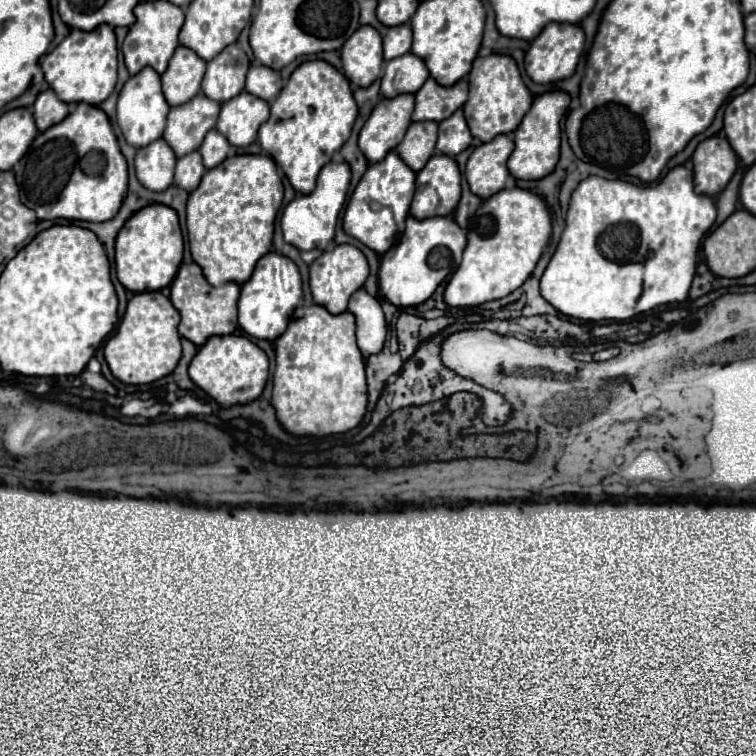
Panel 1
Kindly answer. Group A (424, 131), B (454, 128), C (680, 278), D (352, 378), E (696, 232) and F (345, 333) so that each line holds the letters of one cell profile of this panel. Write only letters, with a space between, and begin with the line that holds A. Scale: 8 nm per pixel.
A
B
C E
D F

